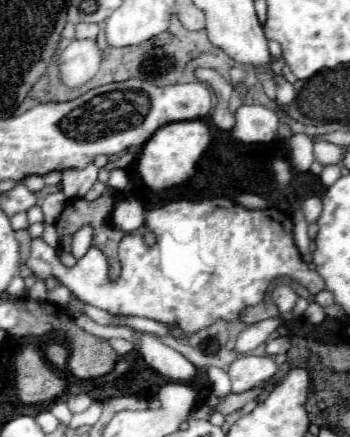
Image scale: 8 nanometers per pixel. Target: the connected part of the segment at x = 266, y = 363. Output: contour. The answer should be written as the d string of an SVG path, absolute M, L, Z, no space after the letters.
M242 355L228 369L228 375L232 381L232 393L254 389L260 383L274 377L276 371L278 371L278 365L270 355L262 355L262 357Z

